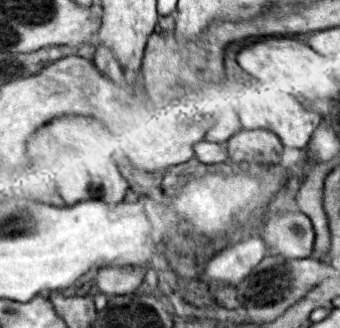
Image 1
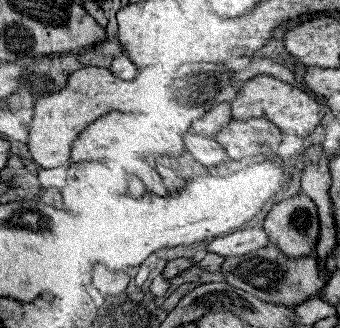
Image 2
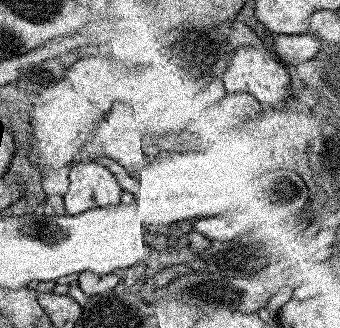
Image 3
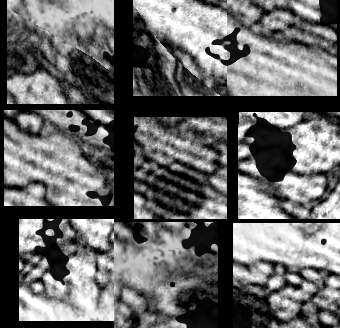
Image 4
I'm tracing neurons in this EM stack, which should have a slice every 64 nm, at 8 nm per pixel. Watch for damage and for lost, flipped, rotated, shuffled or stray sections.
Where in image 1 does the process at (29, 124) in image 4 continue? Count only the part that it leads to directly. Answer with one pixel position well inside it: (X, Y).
(106, 61)

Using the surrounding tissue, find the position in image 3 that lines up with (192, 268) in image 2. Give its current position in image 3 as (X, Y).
(182, 251)

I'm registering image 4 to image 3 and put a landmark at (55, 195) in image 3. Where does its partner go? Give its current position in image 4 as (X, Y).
(109, 291)

